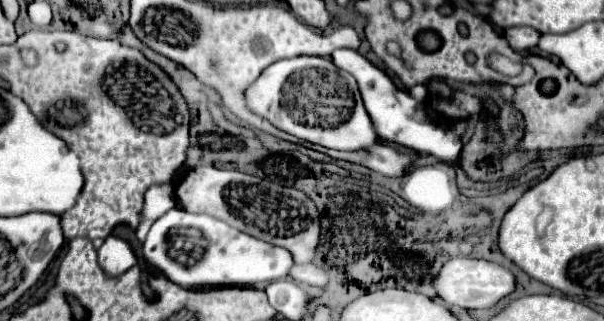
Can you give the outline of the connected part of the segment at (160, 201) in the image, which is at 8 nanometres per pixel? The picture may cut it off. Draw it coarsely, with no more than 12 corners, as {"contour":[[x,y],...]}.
{"contour":[[170,181],[150,185],[136,237],[144,241],[152,223],[174,207]]}

